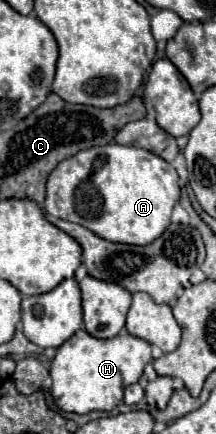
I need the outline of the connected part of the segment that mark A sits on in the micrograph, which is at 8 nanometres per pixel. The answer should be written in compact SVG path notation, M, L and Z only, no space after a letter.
M116 143L93 146L65 158L49 174L43 206L47 214L87 226L109 242L145 246L171 224L171 210L179 200L177 180L175 168L149 150Z

